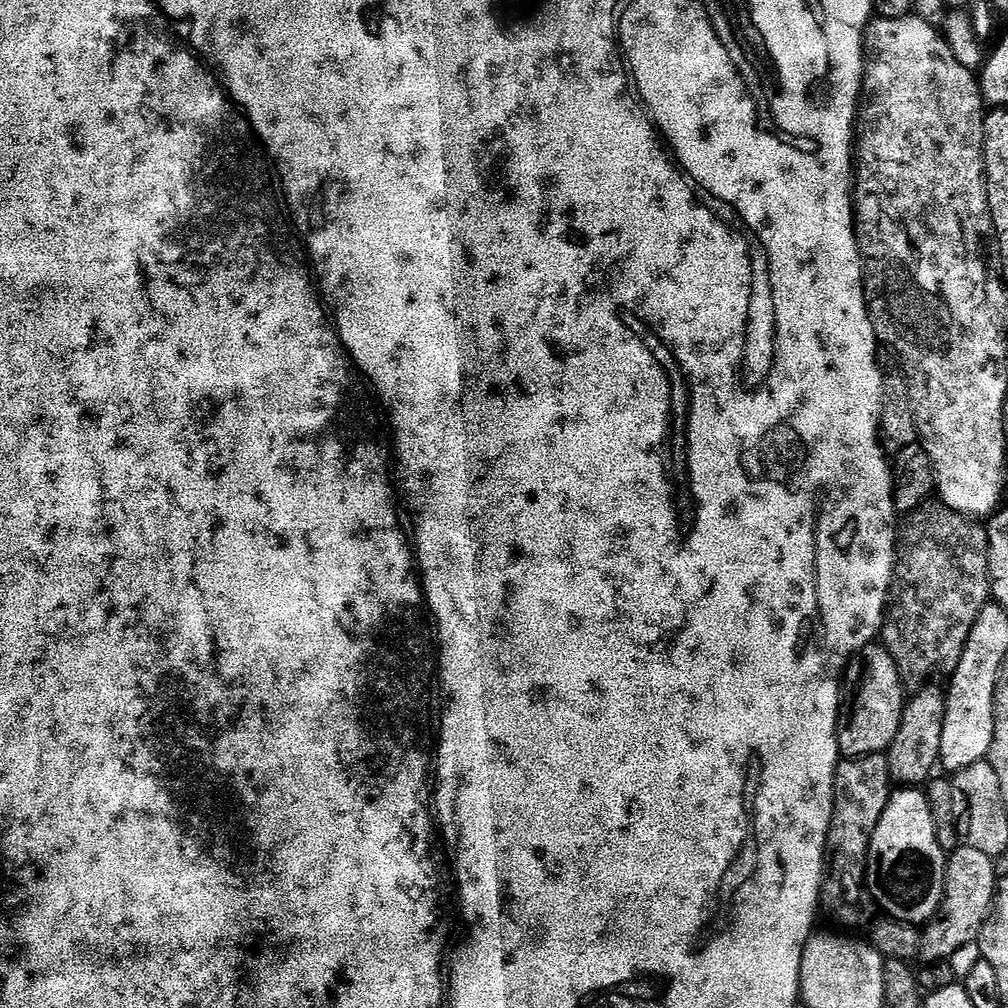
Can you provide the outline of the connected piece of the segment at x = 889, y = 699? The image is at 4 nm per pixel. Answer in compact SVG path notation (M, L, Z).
M873 642L864 649L864 681L852 708L852 725L840 729L840 754L844 758L879 756L887 753L889 746L898 738L898 726L902 726L902 714L906 703L906 682L900 677L898 666L883 643Z

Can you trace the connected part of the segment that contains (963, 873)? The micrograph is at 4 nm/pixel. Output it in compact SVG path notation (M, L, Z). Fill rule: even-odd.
M961 846L948 856L948 869L944 883L944 900L934 919L927 925L928 932L936 936L937 957L951 958L962 946L973 943L993 912L996 901L997 861L991 856Z

